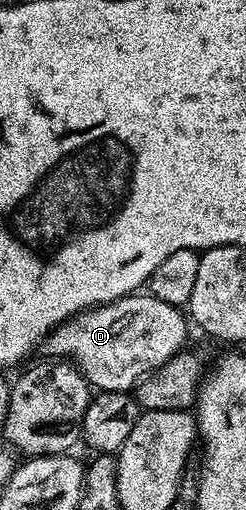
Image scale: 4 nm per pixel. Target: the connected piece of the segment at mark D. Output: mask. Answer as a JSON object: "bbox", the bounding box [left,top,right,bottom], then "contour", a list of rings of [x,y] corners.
{"bbox":[43,294,191,392],"contour":[[[130,294],[73,316],[45,338],[43,352],[49,358],[74,358],[81,373],[94,389],[103,392],[129,392],[186,347],[185,339],[189,336],[189,328],[191,329],[190,321],[178,305],[159,302],[159,298],[148,294]]]}

